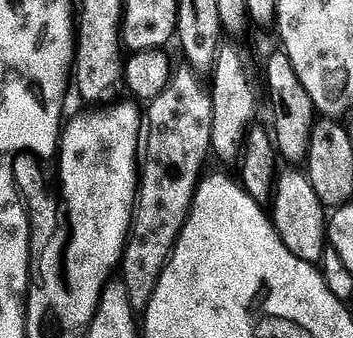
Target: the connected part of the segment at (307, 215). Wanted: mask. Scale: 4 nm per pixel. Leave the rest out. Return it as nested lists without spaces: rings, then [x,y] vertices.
[[[294,166],[281,169],[277,175],[272,203],[272,221],[284,248],[305,262],[321,263],[328,245],[326,227],[328,207],[323,204],[305,171]]]

